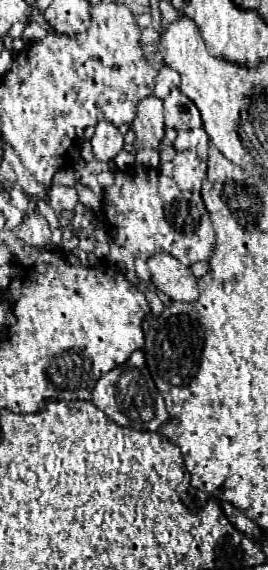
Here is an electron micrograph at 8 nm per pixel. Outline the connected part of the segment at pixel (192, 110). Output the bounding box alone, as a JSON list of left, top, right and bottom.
[163,89,201,129]

